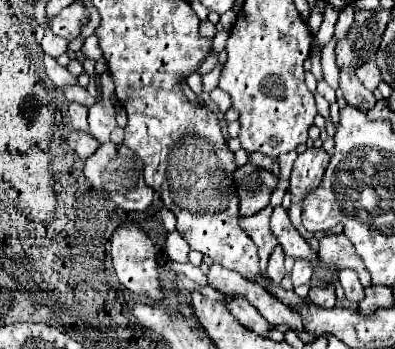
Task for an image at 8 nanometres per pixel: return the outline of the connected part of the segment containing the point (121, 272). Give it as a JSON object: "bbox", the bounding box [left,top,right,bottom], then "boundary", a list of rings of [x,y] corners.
{"bbox":[110,223,164,303],"boundary":[[[122,223],[114,229],[114,233],[110,237],[110,257],[112,257],[116,277],[124,289],[128,289],[136,295],[146,295],[154,303],[160,303],[164,299],[162,283],[160,283],[160,275],[158,275],[156,247],[138,223]]]}

